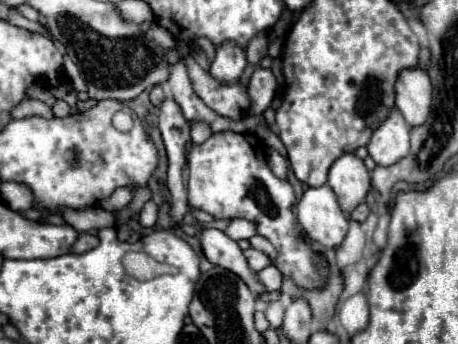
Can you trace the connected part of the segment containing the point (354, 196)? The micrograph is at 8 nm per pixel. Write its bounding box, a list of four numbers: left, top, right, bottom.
[328,153,370,217]

